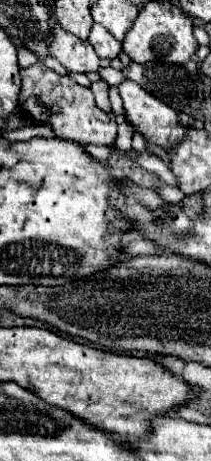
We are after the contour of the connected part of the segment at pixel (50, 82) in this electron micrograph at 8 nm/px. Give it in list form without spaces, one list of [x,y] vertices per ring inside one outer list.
[[[33,63],[27,69],[21,69],[21,95],[19,111],[35,123],[49,125],[59,139],[71,139],[83,145],[113,145],[117,135],[117,123],[109,121],[107,115],[95,105],[91,89],[77,85],[71,77],[63,77],[53,69],[47,69],[43,63]]]

